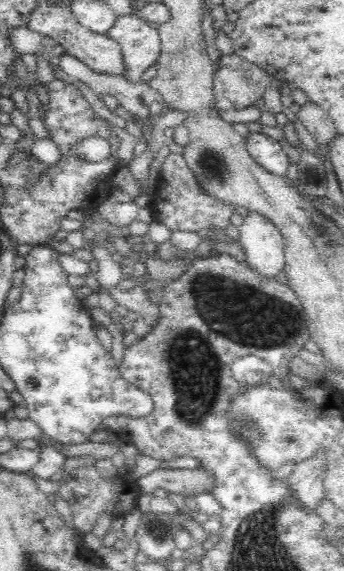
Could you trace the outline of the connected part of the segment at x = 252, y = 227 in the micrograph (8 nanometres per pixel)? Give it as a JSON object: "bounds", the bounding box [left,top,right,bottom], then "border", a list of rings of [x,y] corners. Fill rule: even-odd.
{"bounds":[238,211,284,276],"border":[[[250,211],[239,231],[238,243],[245,252],[246,263],[264,275],[276,276],[284,269],[283,237],[270,219]]]}

